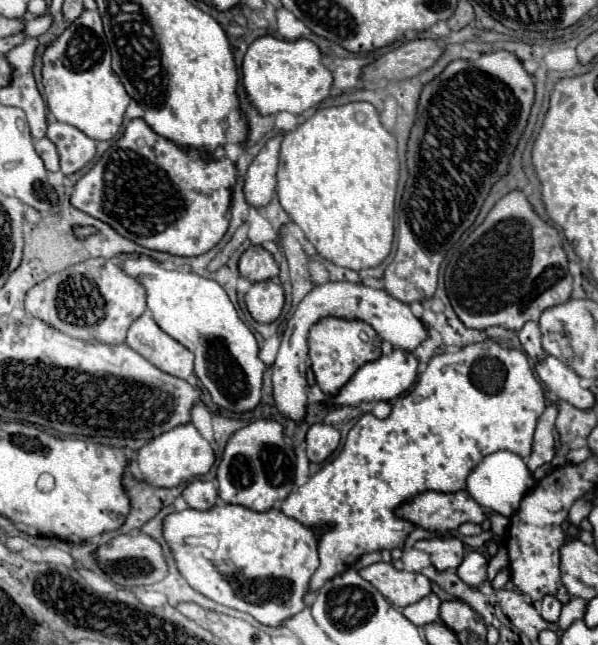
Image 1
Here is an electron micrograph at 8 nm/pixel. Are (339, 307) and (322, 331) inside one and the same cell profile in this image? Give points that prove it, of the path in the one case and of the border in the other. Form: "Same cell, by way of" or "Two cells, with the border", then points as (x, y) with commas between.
Two cells, with the border (310, 374), (308, 333), (313, 324), (316, 324), (323, 318), (335, 317), (366, 322), (377, 332), (383, 341)

